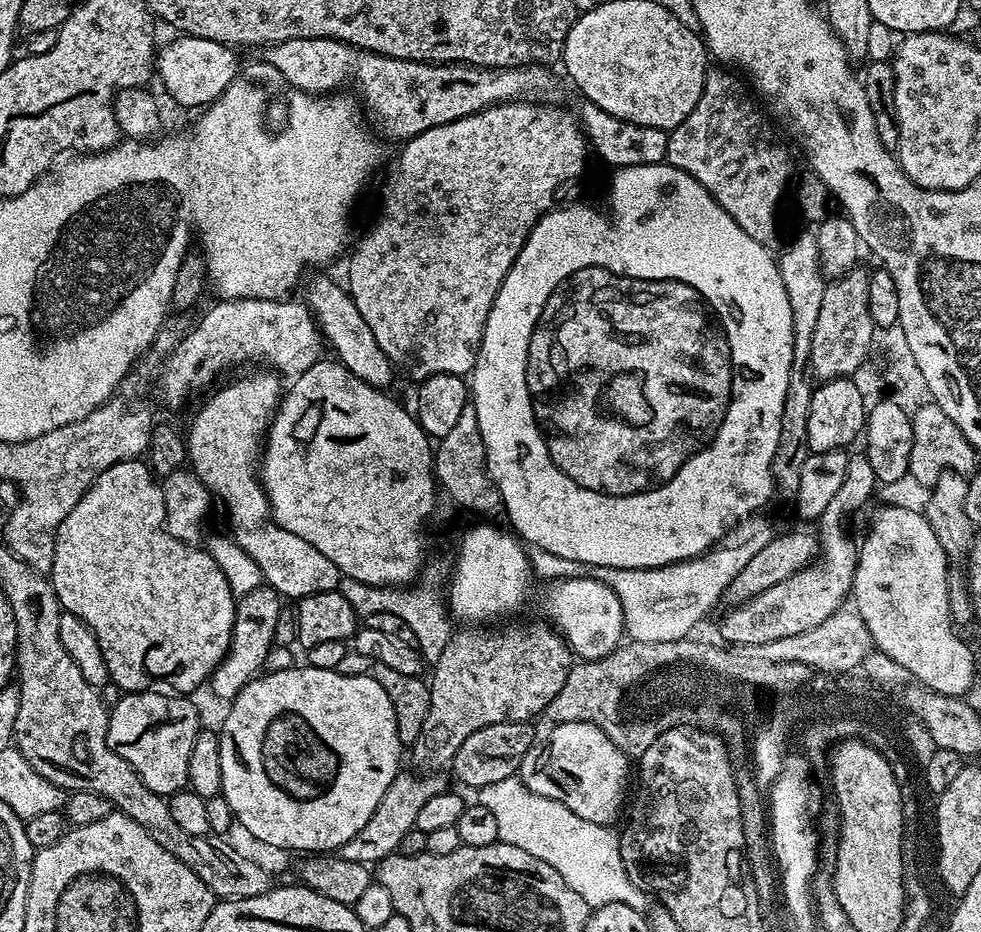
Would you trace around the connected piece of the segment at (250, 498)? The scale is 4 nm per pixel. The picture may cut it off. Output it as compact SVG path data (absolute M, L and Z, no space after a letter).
M260 371L264 372L240 376L225 388L217 387L211 393L213 396L197 410L188 432L186 428L186 443L187 463L191 471L196 473L219 503L220 500L224 503L228 511L232 539L242 546L242 550L246 550L246 554L250 554L250 558L254 558L254 562L258 562L258 570L267 573L270 568L268 531L273 531L274 524L269 519L268 495L258 479L258 465L262 459L262 441L280 404L282 380L275 371Z

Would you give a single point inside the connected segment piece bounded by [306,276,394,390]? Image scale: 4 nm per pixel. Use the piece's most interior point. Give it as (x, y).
(337, 317)

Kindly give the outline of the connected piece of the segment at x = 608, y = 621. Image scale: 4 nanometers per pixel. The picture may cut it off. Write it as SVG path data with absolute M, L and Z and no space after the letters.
M581 574L549 583L548 593L544 596L544 608L550 615L556 616L556 631L568 641L568 647L581 661L600 660L625 639L622 602L618 602L618 594L614 594L612 588L586 576Z

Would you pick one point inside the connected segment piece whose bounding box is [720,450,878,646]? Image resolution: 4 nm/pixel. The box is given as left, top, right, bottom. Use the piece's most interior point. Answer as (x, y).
(805, 600)

